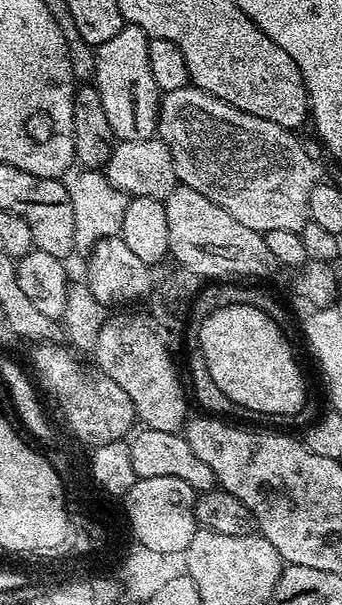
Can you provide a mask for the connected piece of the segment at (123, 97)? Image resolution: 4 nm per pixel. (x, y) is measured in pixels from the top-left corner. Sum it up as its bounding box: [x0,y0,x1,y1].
[95,24,159,141]

